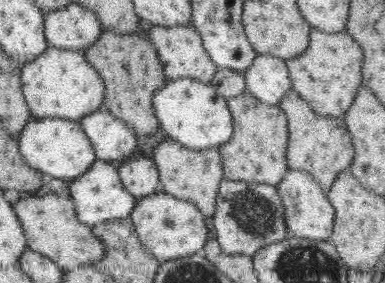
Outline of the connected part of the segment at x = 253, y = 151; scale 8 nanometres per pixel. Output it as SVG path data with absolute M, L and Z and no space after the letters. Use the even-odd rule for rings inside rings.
M250 92L226 98L234 131L226 143L218 145L223 177L275 186L289 167L286 161L287 117L282 108L256 99Z

